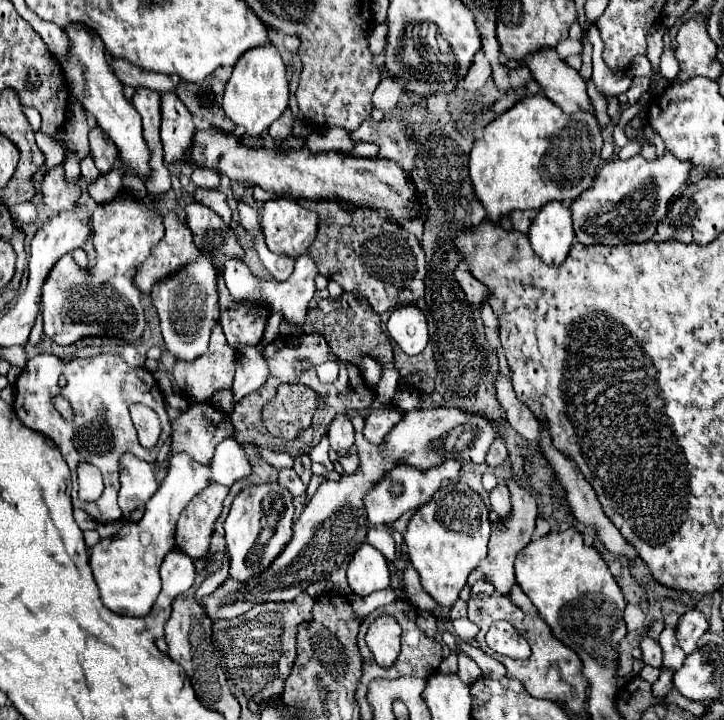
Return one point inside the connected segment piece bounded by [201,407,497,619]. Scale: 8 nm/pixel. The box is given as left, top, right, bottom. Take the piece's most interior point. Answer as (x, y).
(327, 534)

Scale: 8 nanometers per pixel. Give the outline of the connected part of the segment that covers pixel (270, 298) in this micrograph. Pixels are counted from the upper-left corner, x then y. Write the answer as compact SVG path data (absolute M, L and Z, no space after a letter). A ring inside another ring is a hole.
M305 253L305 255L295 259L295 271L283 283L261 281L261 279L253 277L249 267L241 259L229 259L223 265L223 277L225 277L227 289L233 295L233 299L237 299L237 301L261 301L261 303L269 305L273 313L283 311L283 317L287 321L295 323L295 325L301 325L305 321L307 309L309 309L309 301L315 295L315 277L317 275L319 275L319 269L317 269L317 265L315 265L315 261L313 261L313 257L309 253Z

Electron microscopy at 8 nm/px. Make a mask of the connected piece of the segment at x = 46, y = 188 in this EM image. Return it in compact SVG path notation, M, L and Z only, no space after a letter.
M57 165L45 175L41 183L41 193L43 201L49 205L53 213L63 213L63 211L73 211L77 207L77 201L81 197L81 187L65 183L63 167Z

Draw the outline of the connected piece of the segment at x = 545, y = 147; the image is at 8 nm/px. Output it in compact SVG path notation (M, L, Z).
M529 95L521 99L485 127L483 137L473 143L469 153L469 177L477 199L487 211L487 219L499 223L501 217L509 217L513 209L541 209L549 201L561 201L569 205L577 195L581 195L581 191L591 187L593 175L601 167L601 145L601 129L593 115L565 115L543 95Z

